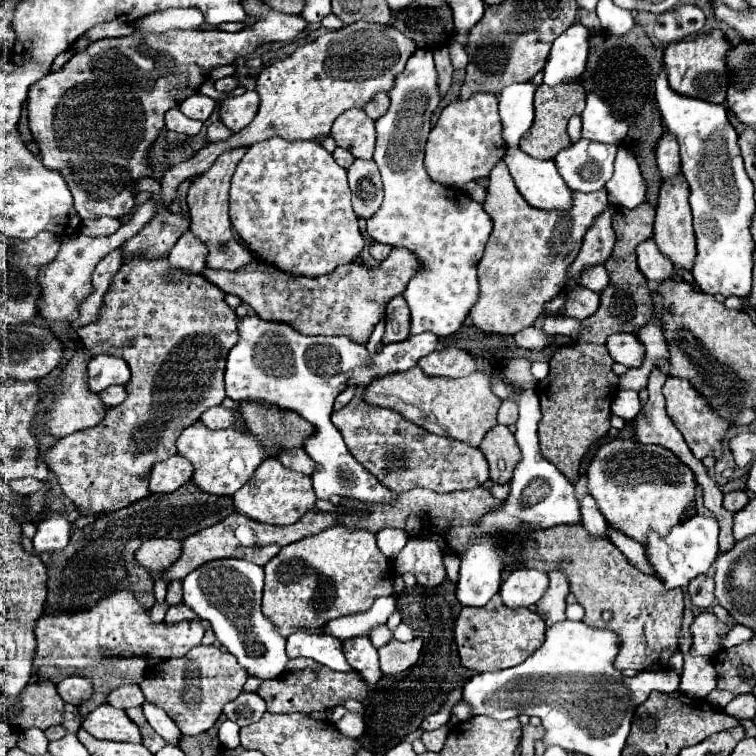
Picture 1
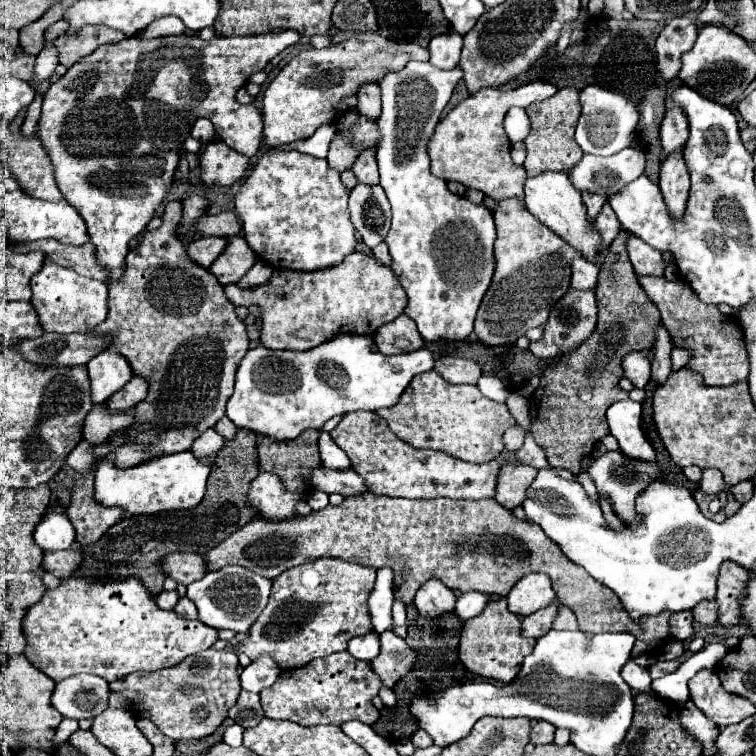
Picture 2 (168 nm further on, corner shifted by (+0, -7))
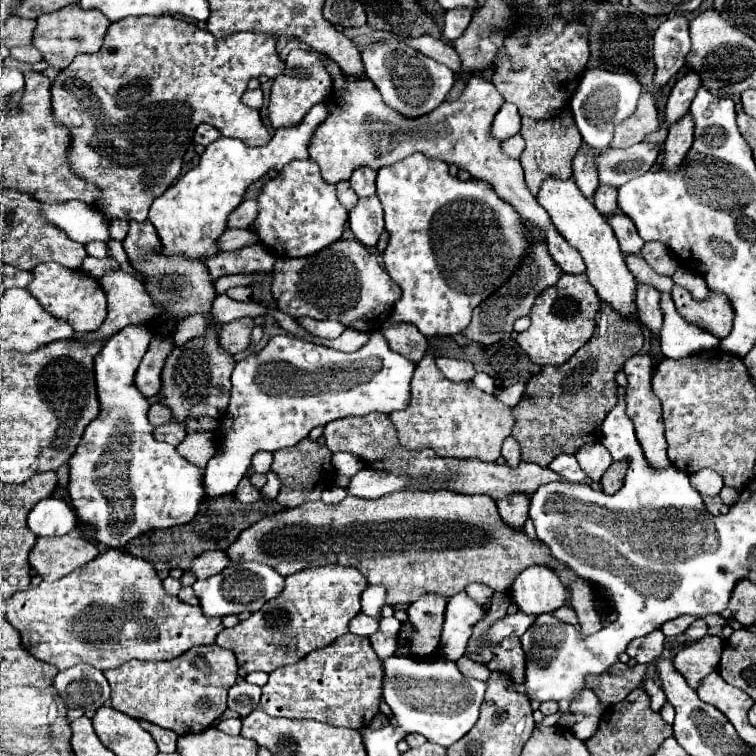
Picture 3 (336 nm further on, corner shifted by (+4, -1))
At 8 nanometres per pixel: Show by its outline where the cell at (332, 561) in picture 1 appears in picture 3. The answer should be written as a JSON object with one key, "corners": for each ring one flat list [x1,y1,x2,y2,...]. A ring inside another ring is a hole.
{"corners":[[328,564,304,568,286,576,284,590,272,598,272,602,266,602,258,612,250,614,250,618,238,622,234,628,224,628,216,638,216,644,232,650,246,672,262,670,270,674,348,634,350,620,360,614,360,596,366,586,368,580,364,574,350,566]]}

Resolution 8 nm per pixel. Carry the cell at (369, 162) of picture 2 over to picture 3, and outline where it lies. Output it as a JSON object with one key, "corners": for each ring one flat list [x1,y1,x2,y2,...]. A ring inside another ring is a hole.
{"corners":[[368,166,356,168,356,170,352,172,350,186,354,188,354,192,356,192,358,196,376,194,376,172,372,172,372,168,368,168]]}

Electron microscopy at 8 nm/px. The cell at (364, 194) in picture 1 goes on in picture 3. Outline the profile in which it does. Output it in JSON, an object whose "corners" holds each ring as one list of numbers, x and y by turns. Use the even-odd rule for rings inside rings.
{"corners":[[376,194,372,198,358,198,350,210,350,228,364,246,376,246,378,236,384,232,384,212]]}

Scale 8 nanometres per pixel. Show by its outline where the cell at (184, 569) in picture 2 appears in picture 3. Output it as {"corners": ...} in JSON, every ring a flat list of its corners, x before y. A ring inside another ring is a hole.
{"corners":[[210,550,210,552,200,554,200,558,192,560,190,572,196,578,208,578,208,576,214,576,214,574,222,572,228,564,230,564,230,560,222,550]]}

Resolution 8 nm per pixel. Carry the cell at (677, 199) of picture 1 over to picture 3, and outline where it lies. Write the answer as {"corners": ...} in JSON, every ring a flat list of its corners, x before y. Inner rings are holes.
{"corners":[[684,116,676,126,670,126,668,138,664,142,662,150,662,170,666,172,676,172,686,158,690,146,694,140,694,122,692,116]]}

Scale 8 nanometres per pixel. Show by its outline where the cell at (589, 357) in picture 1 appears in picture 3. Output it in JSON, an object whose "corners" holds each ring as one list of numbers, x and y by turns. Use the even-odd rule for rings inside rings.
{"corners":[[602,302,592,338,560,368,544,366,540,374,532,376,524,398,512,408,516,418,512,436,522,446,522,460,548,466,560,454,576,454,584,444,600,442,602,422,618,402,618,384,614,378,622,370,622,364,640,352,642,344,644,336,638,318,624,318,608,302]]}

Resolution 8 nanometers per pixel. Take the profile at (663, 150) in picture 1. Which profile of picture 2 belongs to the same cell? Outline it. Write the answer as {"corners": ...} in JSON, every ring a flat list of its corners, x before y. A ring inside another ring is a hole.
{"corners":[[674,106,666,112,662,126,660,126,660,142,664,148,664,154,682,150,688,140,688,120,682,108]]}

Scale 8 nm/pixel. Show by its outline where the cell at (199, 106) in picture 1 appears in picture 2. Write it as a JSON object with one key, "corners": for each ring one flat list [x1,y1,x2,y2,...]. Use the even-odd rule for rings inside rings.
{"corners":[[206,118,196,120,196,124,192,128,192,136,196,140,200,140,200,142,212,142,214,140,214,126,212,126,212,122,206,120]]}

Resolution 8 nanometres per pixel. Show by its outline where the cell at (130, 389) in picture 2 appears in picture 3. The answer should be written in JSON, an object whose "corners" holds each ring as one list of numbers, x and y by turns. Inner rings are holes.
{"corners":[[154,336,152,342,150,342,150,348,144,354,144,358,142,358,142,362,136,370,136,378,134,378,136,388,146,398,152,398,152,396,158,394,158,390,160,390,160,370,164,366,168,352,172,350,172,346,174,344,170,342,170,338,160,338,160,336]]}

